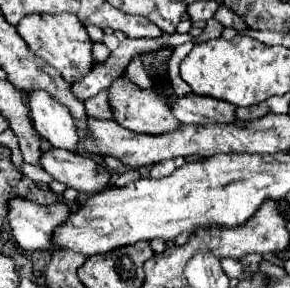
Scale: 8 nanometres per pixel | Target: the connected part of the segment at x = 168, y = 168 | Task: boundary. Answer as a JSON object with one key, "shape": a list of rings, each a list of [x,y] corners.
{"shape":[[[162,161],[162,163],[156,163],[156,165],[152,167],[150,175],[152,175],[154,179],[162,179],[162,177],[168,177],[168,175],[172,175],[172,171],[174,171],[174,169],[176,169],[174,161]]]}

